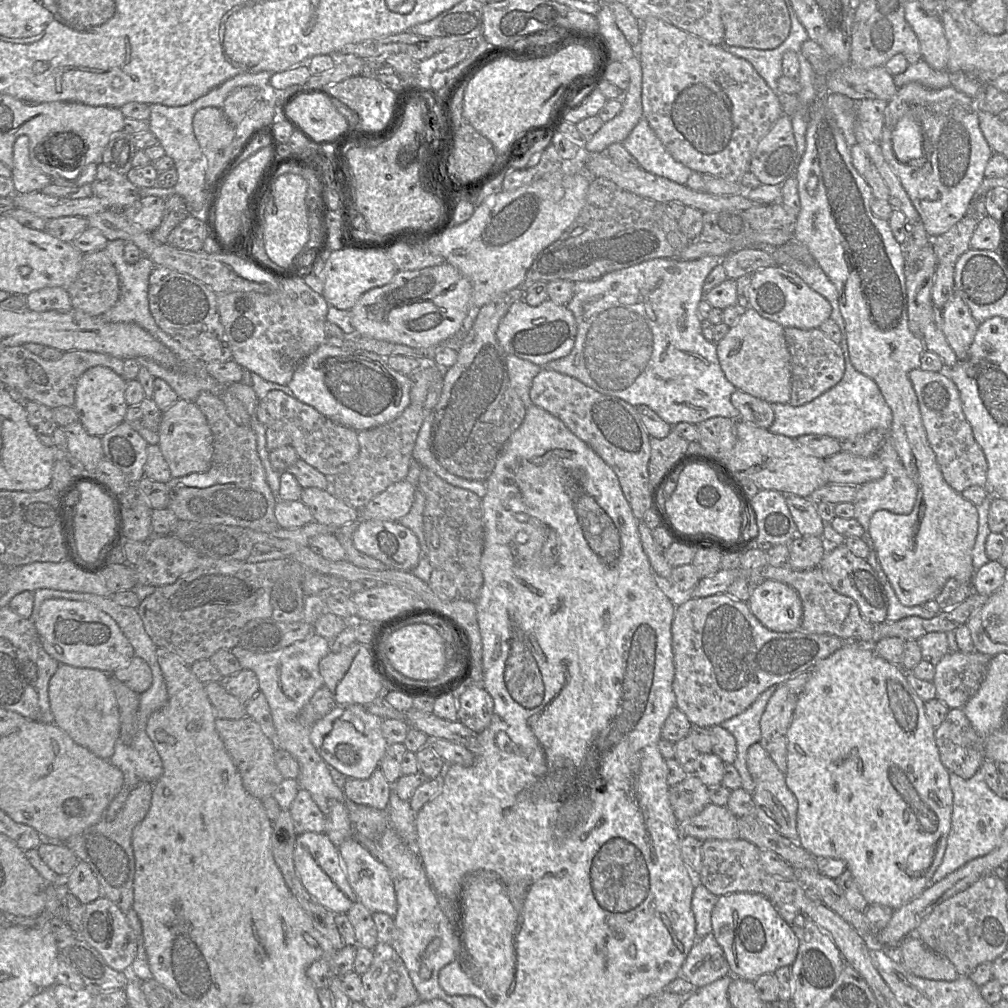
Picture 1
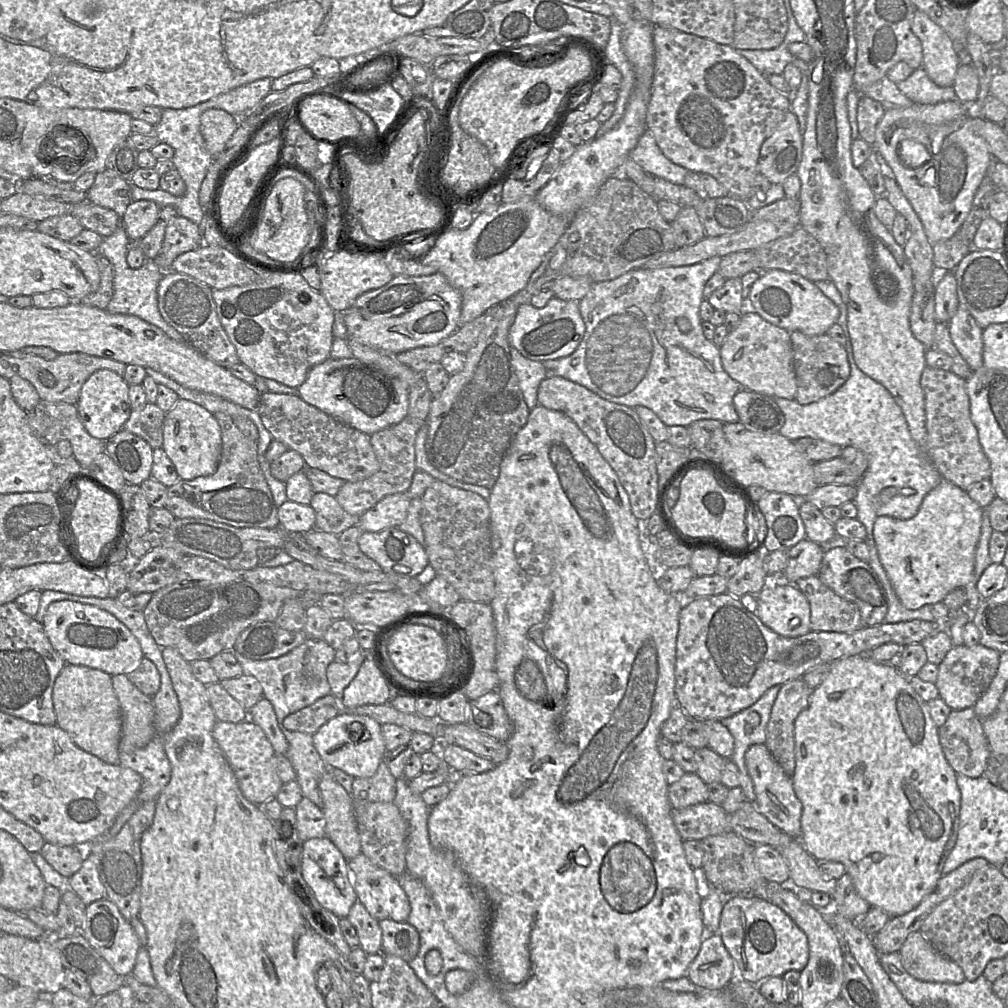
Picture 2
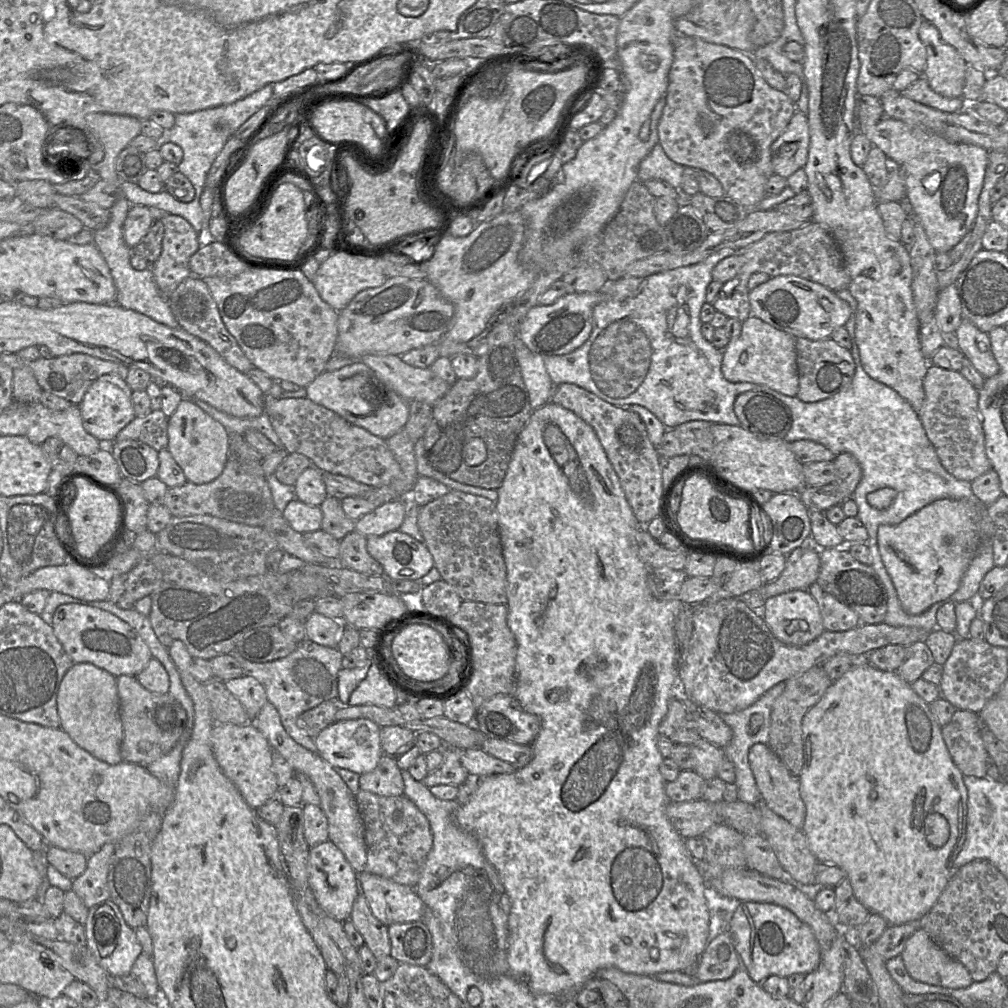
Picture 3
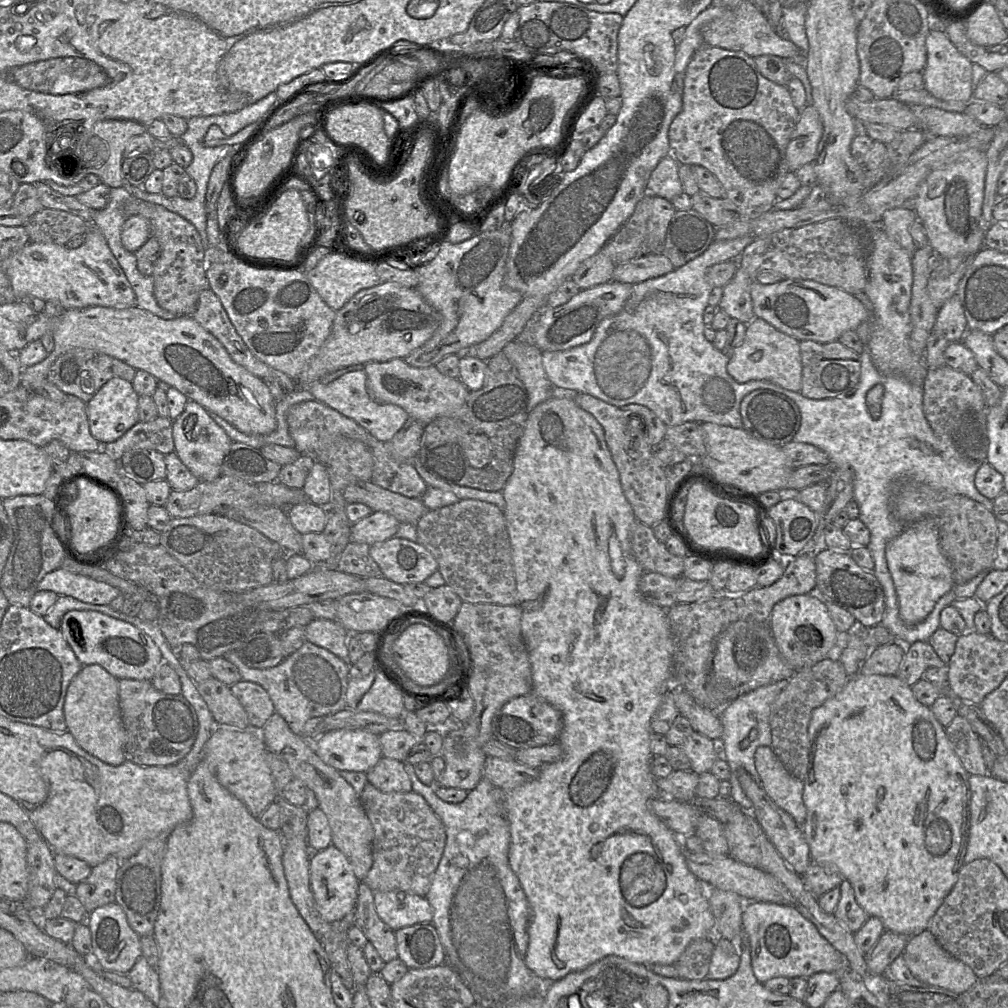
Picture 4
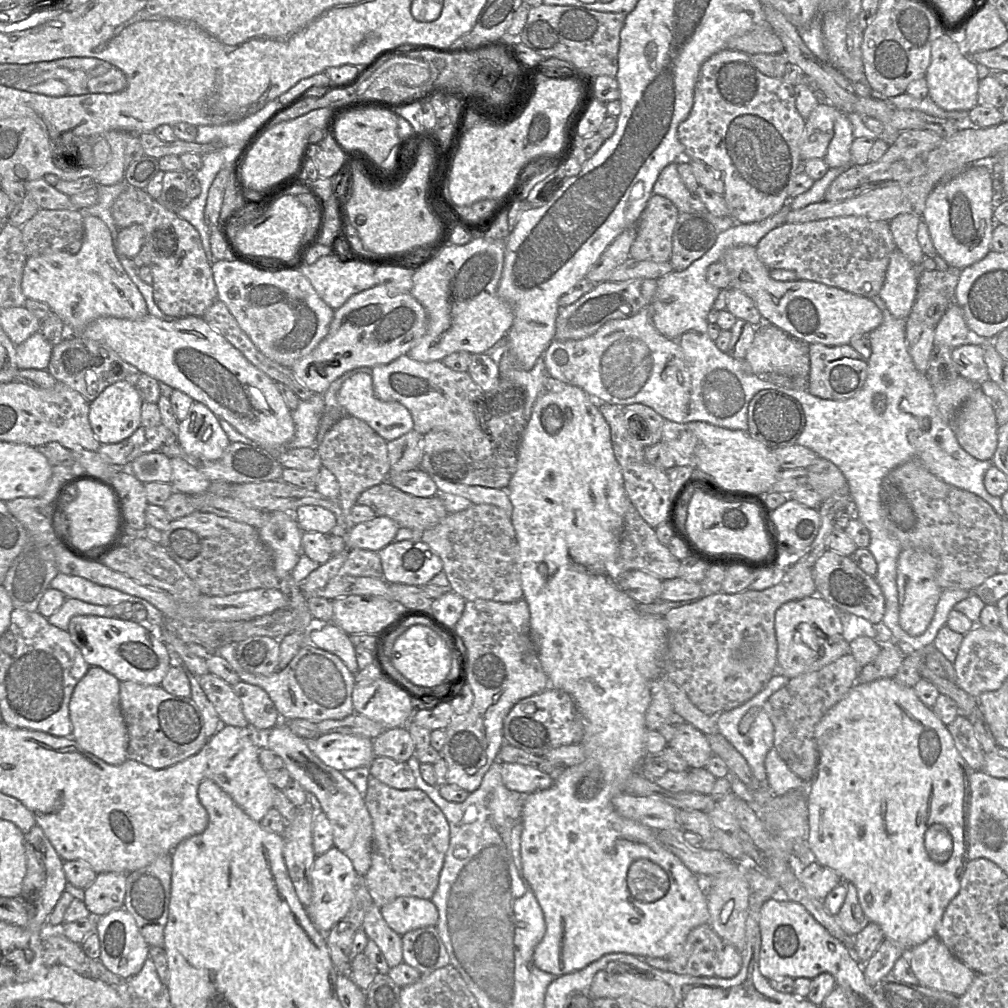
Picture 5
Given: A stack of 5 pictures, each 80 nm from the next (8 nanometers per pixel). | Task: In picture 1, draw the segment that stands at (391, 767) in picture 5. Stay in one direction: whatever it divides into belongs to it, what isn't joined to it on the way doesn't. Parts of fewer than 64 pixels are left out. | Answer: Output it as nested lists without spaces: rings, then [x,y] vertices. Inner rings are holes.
[[[377,768],[367,779],[347,778],[343,788],[345,796],[351,801],[379,810],[385,810],[387,808],[392,791],[393,785],[387,781],[380,768]]]

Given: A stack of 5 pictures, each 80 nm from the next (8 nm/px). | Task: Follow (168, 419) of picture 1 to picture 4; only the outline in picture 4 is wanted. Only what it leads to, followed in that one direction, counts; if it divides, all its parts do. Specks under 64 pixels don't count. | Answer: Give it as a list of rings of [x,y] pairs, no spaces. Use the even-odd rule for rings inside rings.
[[[188,400],[181,415],[172,422],[172,435],[174,452],[199,481],[211,482],[221,476],[221,466],[232,441],[204,407]]]

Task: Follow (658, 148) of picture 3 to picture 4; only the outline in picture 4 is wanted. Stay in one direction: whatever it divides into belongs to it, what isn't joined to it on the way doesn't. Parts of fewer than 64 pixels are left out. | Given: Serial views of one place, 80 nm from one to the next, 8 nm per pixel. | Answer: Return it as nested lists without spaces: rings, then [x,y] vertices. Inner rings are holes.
[[[671,153],[658,163],[647,183],[647,193],[673,200],[681,195],[683,186],[679,178],[679,163]]]

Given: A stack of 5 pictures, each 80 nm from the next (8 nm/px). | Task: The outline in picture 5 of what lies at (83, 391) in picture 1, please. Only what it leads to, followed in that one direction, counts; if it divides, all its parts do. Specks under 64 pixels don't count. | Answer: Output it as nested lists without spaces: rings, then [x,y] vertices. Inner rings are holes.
[[[115,382],[89,403],[89,422],[101,444],[118,443],[141,426],[143,401],[135,386]]]

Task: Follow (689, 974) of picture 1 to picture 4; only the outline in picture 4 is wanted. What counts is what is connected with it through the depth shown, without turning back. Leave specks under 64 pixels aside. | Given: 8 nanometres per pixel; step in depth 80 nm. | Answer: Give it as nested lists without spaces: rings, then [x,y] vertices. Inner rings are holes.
[[[718,938],[712,954],[708,979],[722,980],[734,975],[740,965],[739,942]]]

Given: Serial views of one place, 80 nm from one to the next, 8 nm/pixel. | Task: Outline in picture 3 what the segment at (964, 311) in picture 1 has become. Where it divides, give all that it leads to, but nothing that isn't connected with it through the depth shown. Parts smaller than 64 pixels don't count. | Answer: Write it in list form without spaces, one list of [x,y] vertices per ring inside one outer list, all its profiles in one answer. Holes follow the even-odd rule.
[[[962,319],[954,336],[958,349],[985,379],[999,372],[999,365],[991,351],[988,333],[980,331],[970,321]]]

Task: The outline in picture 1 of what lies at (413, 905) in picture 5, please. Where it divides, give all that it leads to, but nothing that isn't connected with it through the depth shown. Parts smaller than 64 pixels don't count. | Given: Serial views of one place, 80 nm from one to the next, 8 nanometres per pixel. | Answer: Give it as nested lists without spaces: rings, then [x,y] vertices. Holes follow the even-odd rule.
[[[354,836],[344,840],[338,847],[348,882],[361,902],[371,913],[383,912],[391,917],[397,913],[394,884],[387,867],[375,858]]]

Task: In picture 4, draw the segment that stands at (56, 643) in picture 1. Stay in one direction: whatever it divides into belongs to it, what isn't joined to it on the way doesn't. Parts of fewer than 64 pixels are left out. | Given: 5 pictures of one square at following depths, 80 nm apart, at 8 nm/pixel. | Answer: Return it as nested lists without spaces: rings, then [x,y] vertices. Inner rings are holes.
[[[71,610],[62,618],[60,631],[80,663],[97,664],[116,679],[150,681],[162,661],[157,645],[145,633],[125,621],[90,610]]]

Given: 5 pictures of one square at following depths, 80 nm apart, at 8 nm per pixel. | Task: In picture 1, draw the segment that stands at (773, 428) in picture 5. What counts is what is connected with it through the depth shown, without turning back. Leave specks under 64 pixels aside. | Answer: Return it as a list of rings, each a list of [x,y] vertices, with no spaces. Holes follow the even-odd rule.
[[[741,390],[731,395],[731,403],[740,412],[740,420],[767,430],[774,421],[771,404]]]

